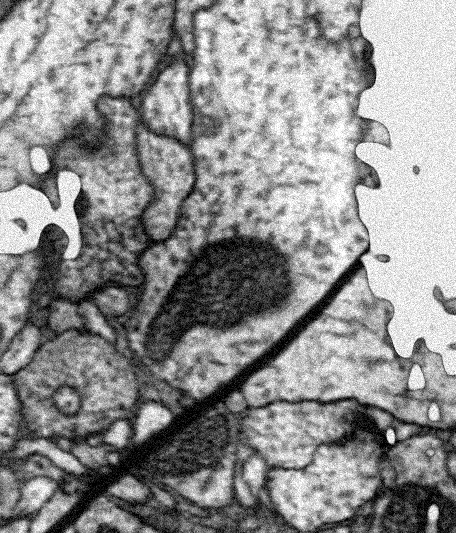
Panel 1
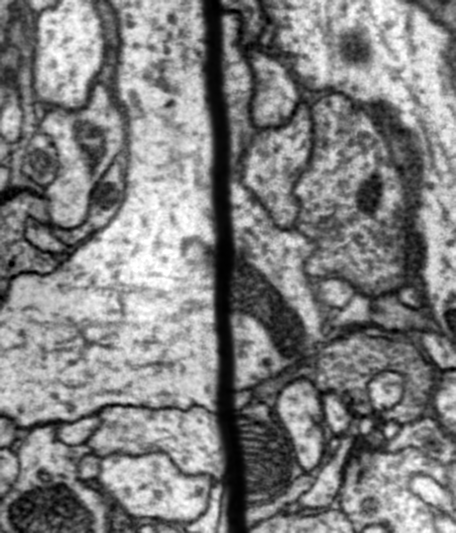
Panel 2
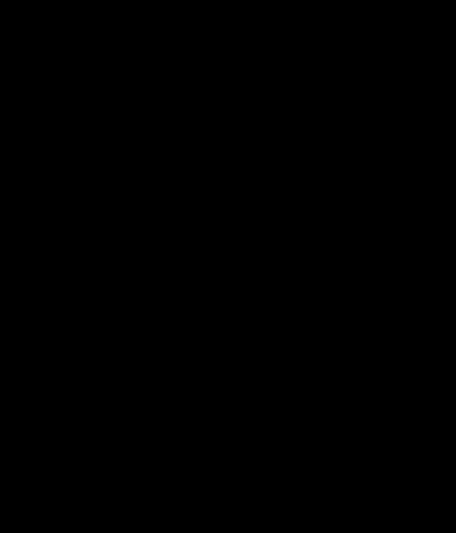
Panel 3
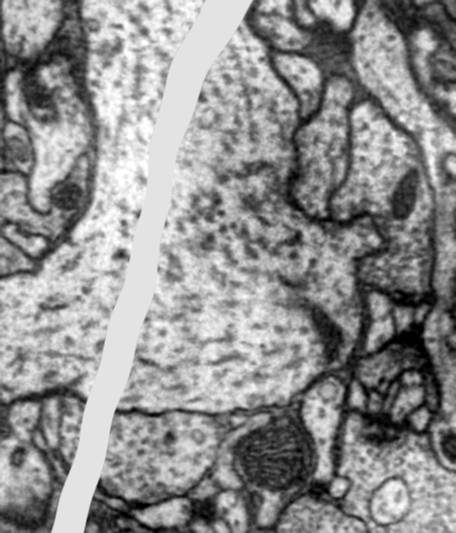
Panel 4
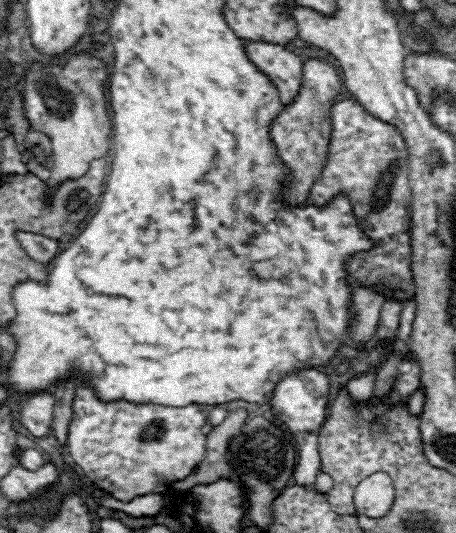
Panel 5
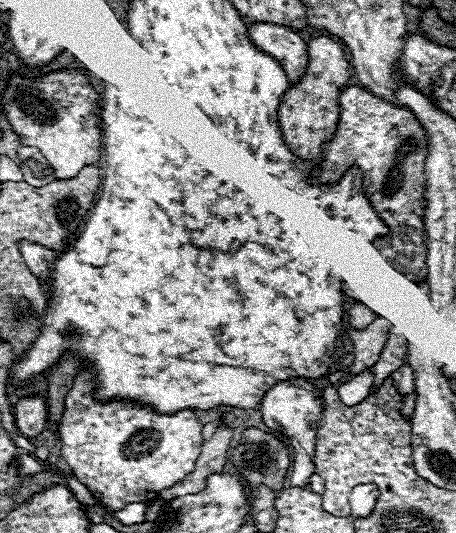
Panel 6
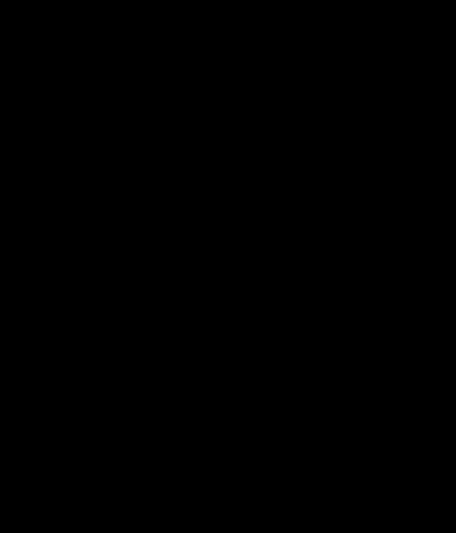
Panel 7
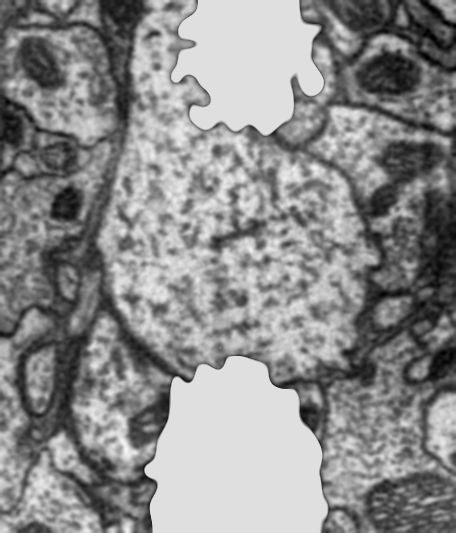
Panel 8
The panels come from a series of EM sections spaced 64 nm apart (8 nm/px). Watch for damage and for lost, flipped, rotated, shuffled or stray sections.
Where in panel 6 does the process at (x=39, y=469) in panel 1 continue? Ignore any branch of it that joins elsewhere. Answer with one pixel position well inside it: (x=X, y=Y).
(x=373, y=444)

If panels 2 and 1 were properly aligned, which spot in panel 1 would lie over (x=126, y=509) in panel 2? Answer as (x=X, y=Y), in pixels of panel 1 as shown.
(x=359, y=508)

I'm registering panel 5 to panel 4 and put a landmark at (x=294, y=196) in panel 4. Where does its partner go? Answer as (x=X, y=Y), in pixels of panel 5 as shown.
(x=275, y=189)

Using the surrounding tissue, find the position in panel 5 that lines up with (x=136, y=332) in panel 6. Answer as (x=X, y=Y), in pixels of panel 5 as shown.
(x=144, y=321)

